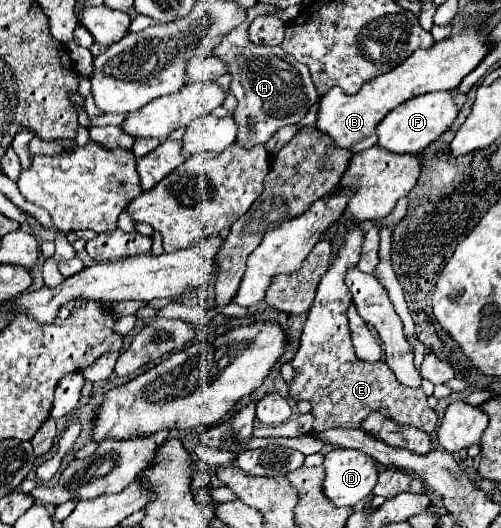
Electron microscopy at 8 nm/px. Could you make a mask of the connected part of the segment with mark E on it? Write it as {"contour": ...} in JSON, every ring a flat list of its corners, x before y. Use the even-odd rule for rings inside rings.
{"contour":[[357,224,353,230,345,234,343,244,339,246,331,268,319,282,317,296,309,310,301,346,291,366,295,370,295,380,289,386,289,394,293,400,311,402,315,416,313,432,323,432,329,428,359,428,359,424,379,408,387,408,391,412,391,420,397,424,411,424,423,432,433,434,439,426,439,418,433,408,427,404,427,396,421,388,409,388,397,382,395,374,389,366,379,360,375,364,365,364,357,360,353,344,351,344,351,328,347,310,351,306,351,294,345,286,345,274,349,268,357,266,363,246,363,226]]}

